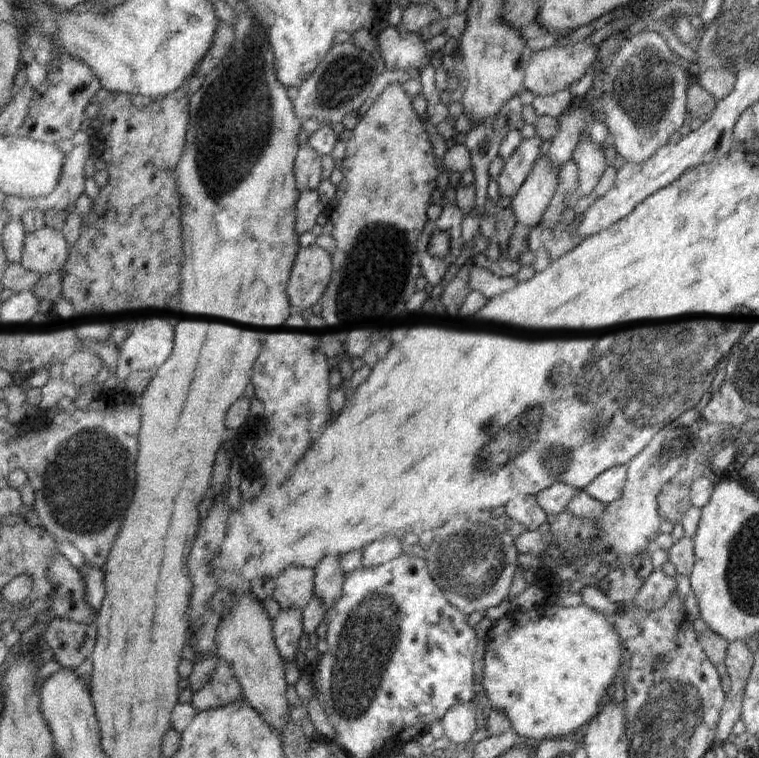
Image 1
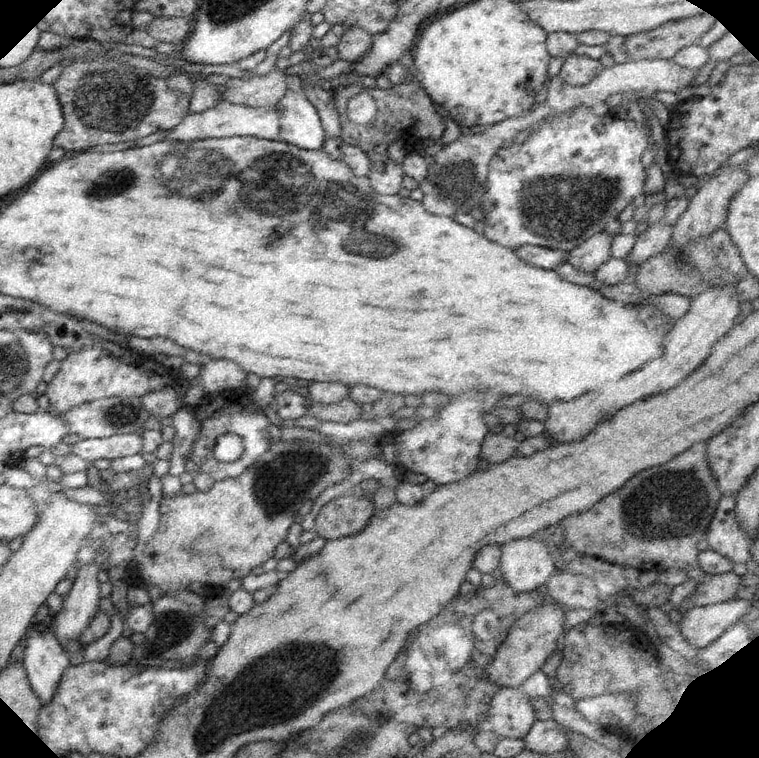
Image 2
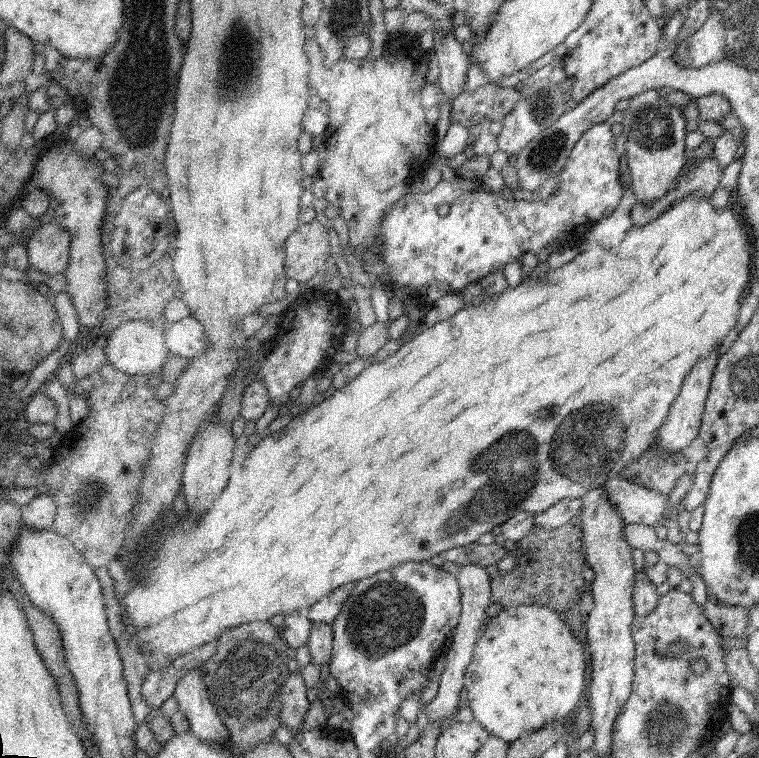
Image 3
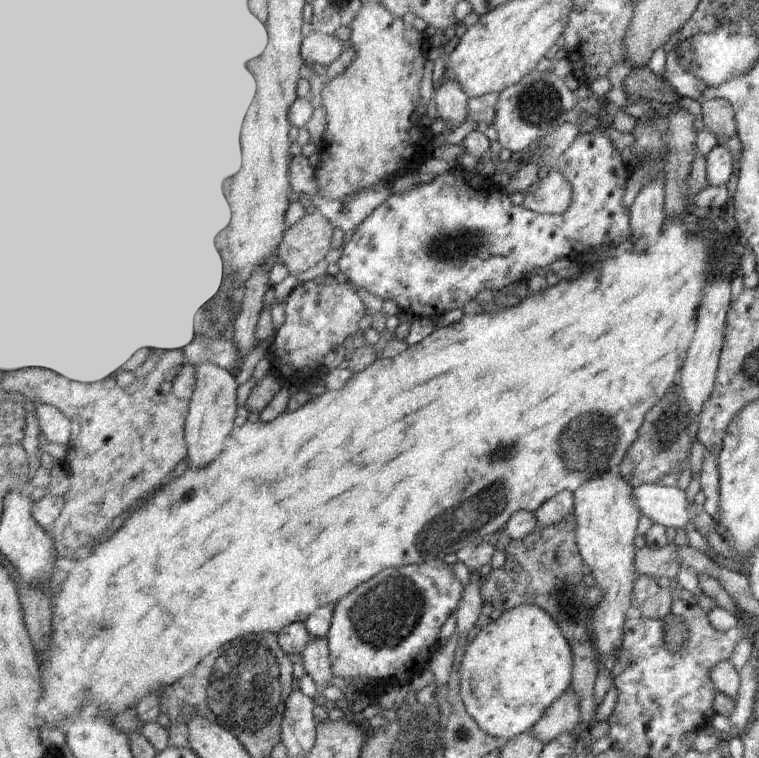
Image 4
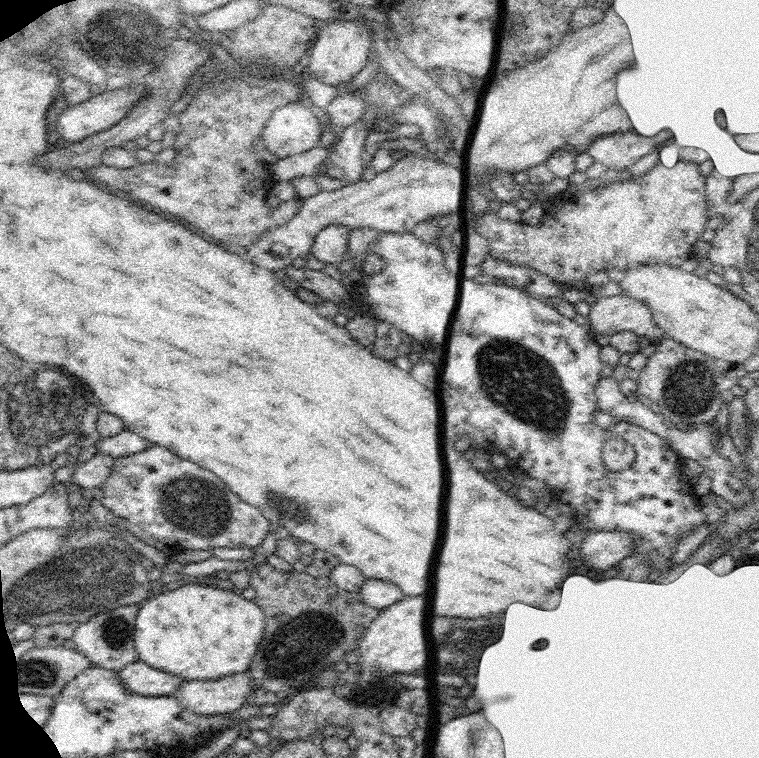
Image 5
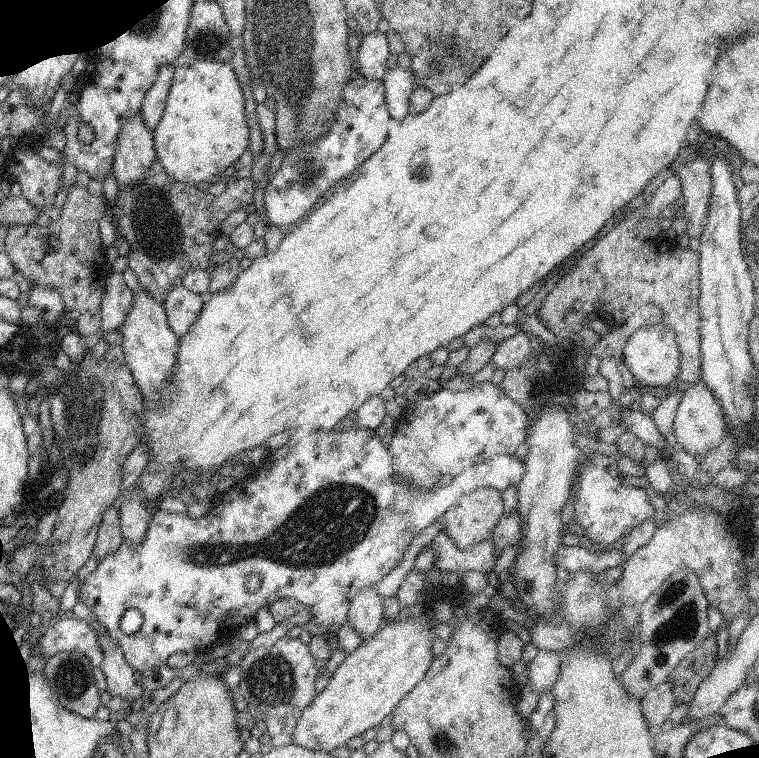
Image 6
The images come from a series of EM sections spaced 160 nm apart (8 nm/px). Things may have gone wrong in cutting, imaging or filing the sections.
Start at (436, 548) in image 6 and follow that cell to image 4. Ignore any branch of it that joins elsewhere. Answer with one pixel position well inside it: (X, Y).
(370, 137)

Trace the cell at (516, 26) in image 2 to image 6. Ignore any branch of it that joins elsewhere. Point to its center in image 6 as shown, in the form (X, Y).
(203, 129)

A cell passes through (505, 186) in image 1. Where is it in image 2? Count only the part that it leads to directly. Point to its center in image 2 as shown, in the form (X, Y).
(89, 449)

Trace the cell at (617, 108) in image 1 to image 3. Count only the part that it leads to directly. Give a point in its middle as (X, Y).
(656, 132)

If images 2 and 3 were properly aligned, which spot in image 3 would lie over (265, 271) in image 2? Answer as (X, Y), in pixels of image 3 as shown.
(537, 373)

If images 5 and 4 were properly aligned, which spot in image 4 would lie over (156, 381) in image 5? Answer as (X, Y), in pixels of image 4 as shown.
(269, 581)

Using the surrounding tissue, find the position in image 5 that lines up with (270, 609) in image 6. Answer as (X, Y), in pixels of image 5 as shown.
(622, 413)

